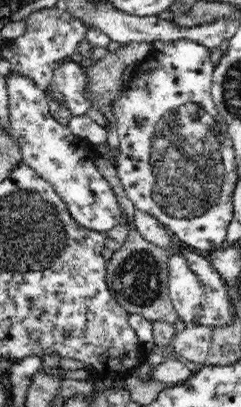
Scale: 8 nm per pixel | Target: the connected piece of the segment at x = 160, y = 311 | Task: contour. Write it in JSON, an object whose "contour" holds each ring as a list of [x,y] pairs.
{"contour":[[[131,223],[130,234],[119,250],[114,251],[106,264],[106,278],[109,291],[129,314],[140,314],[151,322],[160,320],[179,325],[179,316],[169,297],[169,259],[182,251],[178,244],[160,248],[142,238],[137,228]]]}

